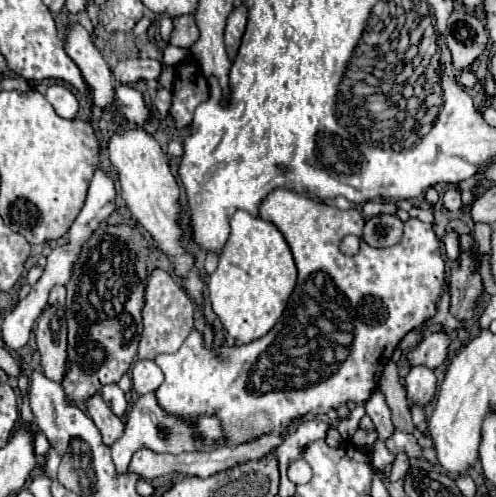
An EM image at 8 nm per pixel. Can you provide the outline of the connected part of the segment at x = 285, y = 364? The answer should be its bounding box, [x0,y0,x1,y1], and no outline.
[154,188,446,446]

